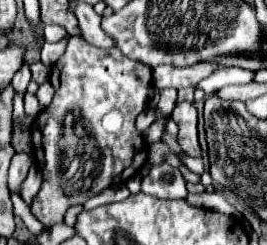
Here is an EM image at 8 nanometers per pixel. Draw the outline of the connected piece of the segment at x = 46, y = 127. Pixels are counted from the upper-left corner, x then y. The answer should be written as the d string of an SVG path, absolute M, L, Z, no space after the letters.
M72 36L64 56L52 66L50 82L56 90L54 100L44 112L36 116L32 126L34 156L44 176L42 188L32 200L32 212L44 226L62 222L68 206L84 204L88 196L94 196L112 184L122 184L124 180L132 178L148 160L148 146L144 142L144 136L134 128L134 120L148 106L152 68L148 64L122 56L118 48L96 48L82 36Z

